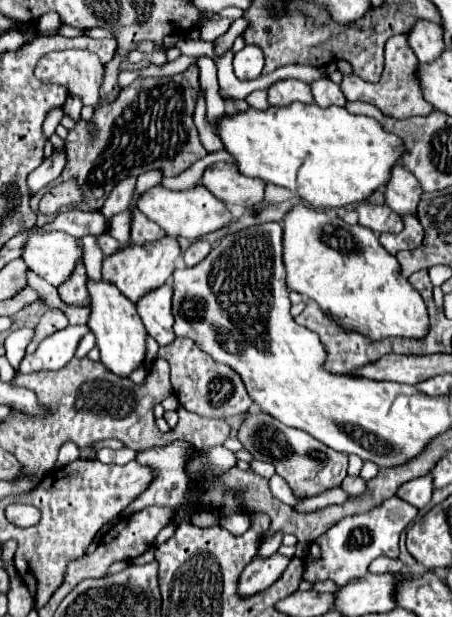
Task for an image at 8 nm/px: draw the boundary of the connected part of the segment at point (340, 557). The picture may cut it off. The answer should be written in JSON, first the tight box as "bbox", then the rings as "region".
{"bbox":[306,496,418,586],"region":[[[398,496],[386,500],[378,508],[368,514],[360,514],[354,518],[344,518],[338,522],[336,528],[330,528],[324,536],[320,536],[320,560],[310,554],[310,562],[306,568],[306,580],[334,580],[338,586],[348,584],[352,578],[364,576],[368,564],[378,556],[398,558],[398,538],[402,530],[416,518],[418,510],[408,502],[400,500]]]}

